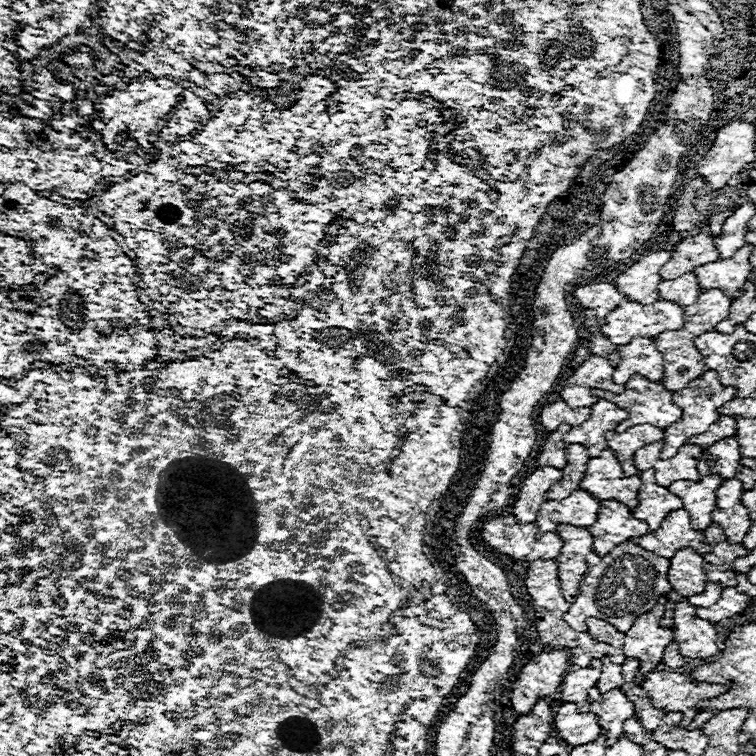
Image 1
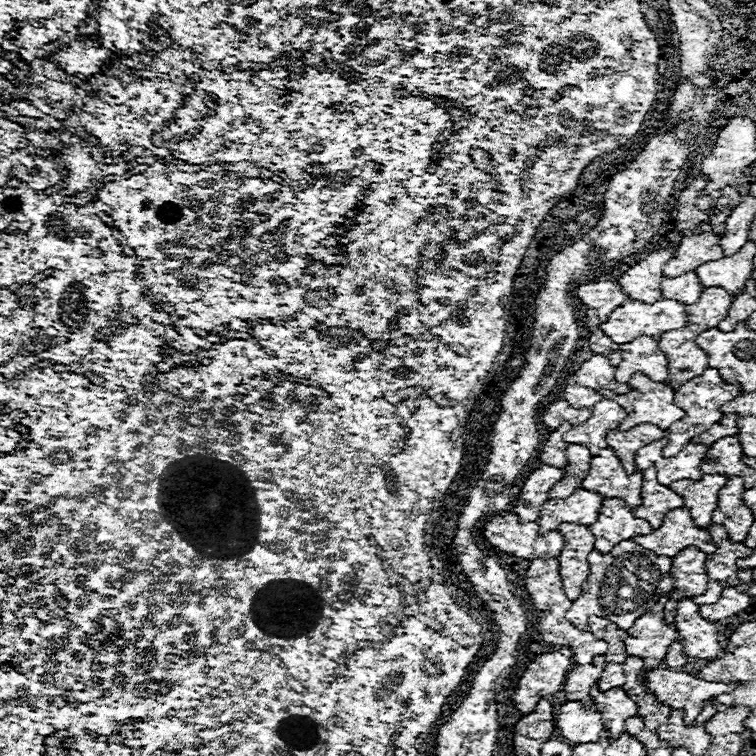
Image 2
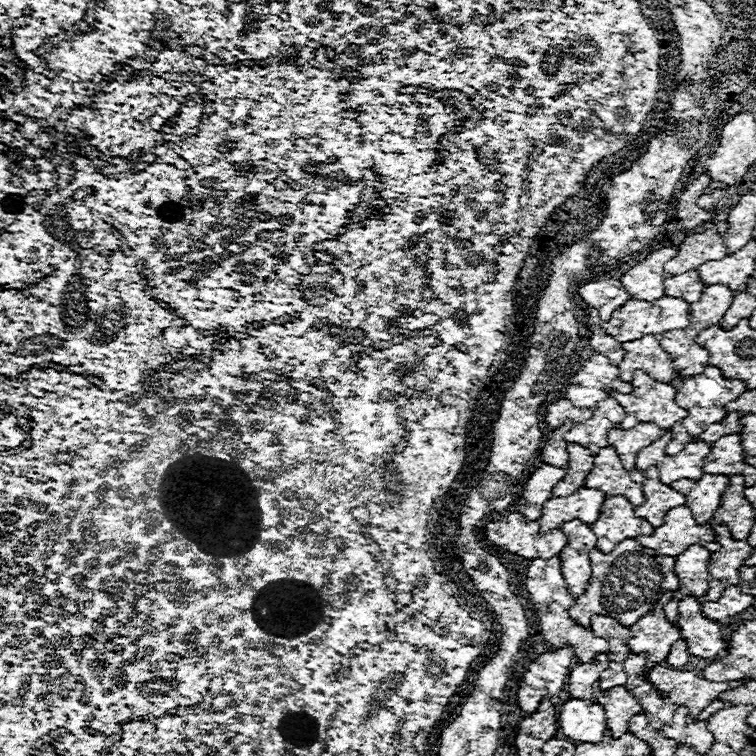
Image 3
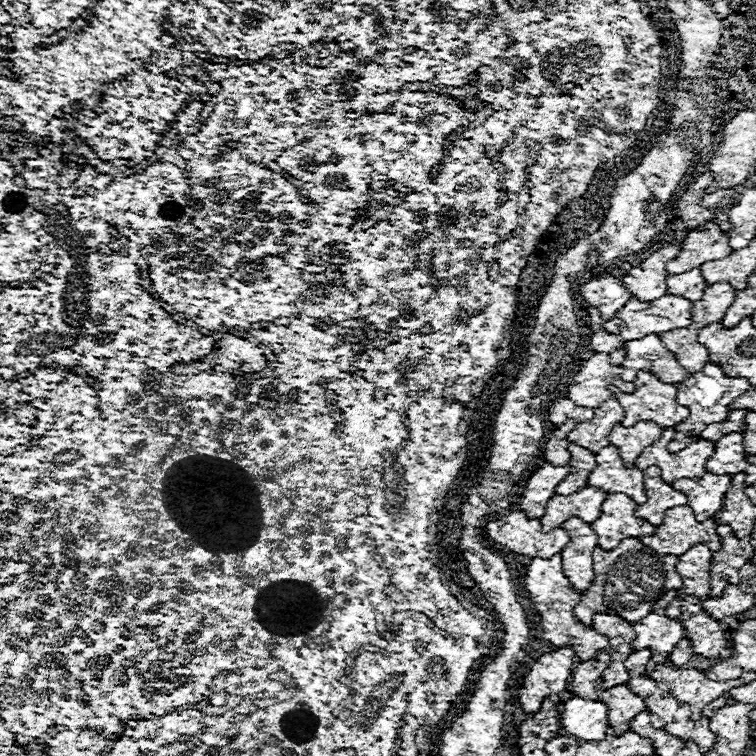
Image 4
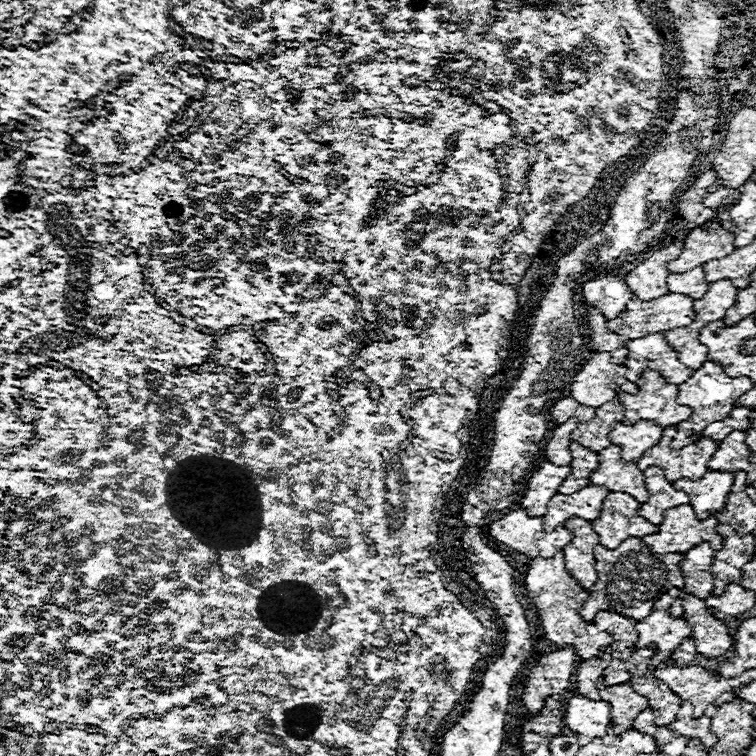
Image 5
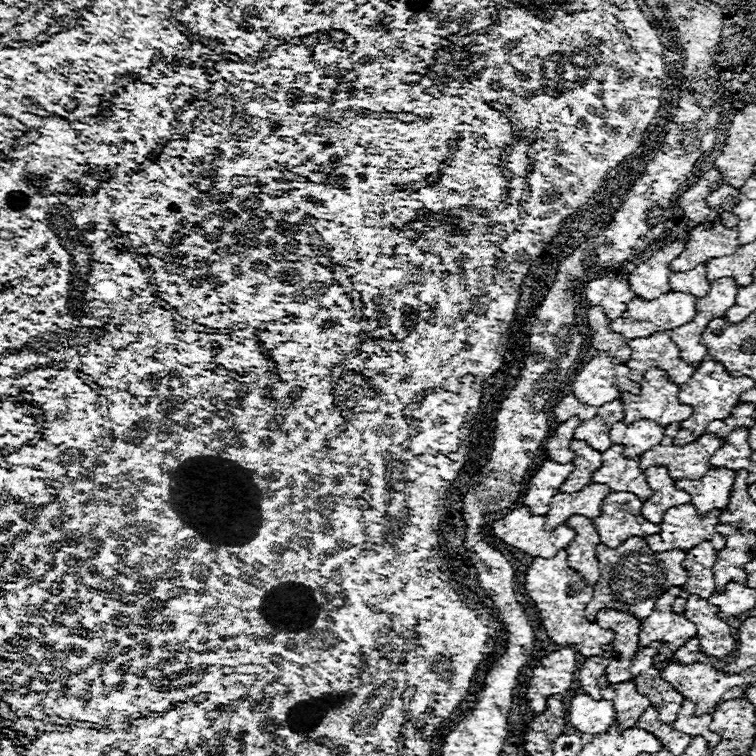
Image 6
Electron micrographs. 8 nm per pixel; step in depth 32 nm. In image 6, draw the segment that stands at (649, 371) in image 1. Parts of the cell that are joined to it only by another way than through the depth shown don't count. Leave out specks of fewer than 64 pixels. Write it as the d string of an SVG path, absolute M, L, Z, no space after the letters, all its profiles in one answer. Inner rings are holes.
M666 332L652 334L648 338L636 338L628 342L632 354L626 362L634 376L642 376L648 368L660 368L668 374L668 378L676 384L688 382L694 374L694 366L688 366L680 360L676 344L670 340Z

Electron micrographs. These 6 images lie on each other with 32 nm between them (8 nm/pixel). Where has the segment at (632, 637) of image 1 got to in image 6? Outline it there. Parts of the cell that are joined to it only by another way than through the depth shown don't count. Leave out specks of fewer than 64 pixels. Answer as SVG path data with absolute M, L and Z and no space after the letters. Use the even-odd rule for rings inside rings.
M672 606L654 608L648 618L640 624L640 642L644 648L652 642L662 642L660 654L654 658L654 664L668 660L688 638L696 634L696 626L688 622L682 614L674 614Z

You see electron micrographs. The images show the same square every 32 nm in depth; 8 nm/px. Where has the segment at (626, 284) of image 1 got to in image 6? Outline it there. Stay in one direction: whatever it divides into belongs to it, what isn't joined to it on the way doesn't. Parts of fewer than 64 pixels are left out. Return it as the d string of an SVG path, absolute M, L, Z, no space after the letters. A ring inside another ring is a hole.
M672 242L670 246L658 250L652 258L642 262L632 274L628 274L628 284L636 292L638 298L642 300L654 300L666 292L670 292L668 286L668 276L670 272L670 262L680 256L684 250L684 242Z

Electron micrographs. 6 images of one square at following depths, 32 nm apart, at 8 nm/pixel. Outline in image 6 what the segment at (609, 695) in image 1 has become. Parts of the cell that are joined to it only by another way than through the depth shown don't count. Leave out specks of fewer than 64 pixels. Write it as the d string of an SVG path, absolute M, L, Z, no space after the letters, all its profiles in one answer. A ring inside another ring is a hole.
M634 682L610 684L600 690L604 700L610 700L616 710L616 726L618 730L628 730L636 724L640 714L650 708L650 700L636 692Z

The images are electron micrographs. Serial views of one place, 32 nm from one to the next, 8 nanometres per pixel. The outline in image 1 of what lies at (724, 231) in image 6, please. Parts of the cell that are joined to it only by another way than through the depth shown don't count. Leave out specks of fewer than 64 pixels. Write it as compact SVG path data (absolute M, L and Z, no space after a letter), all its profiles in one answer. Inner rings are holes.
M700 232L696 236L684 238L674 250L670 262L660 268L662 280L672 280L694 272L694 268L718 260L718 250L714 248L714 236L708 232Z

